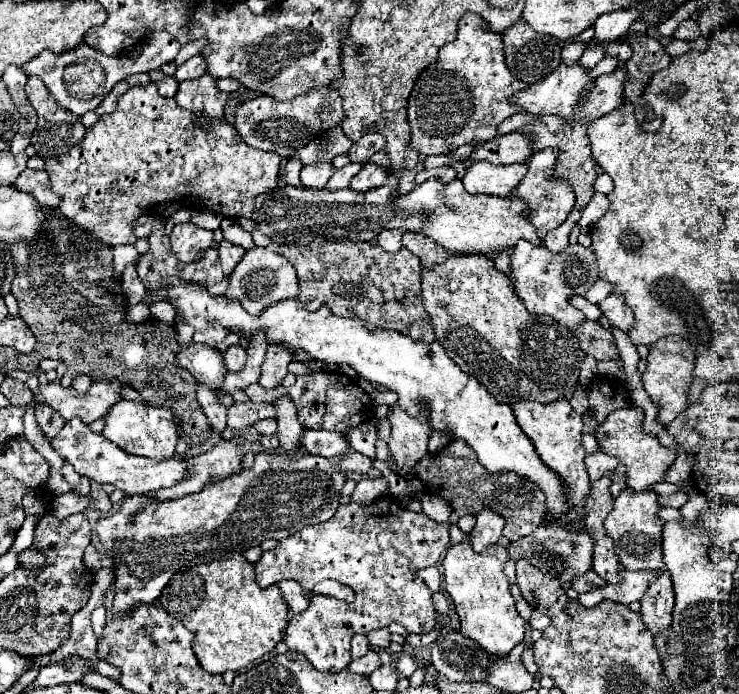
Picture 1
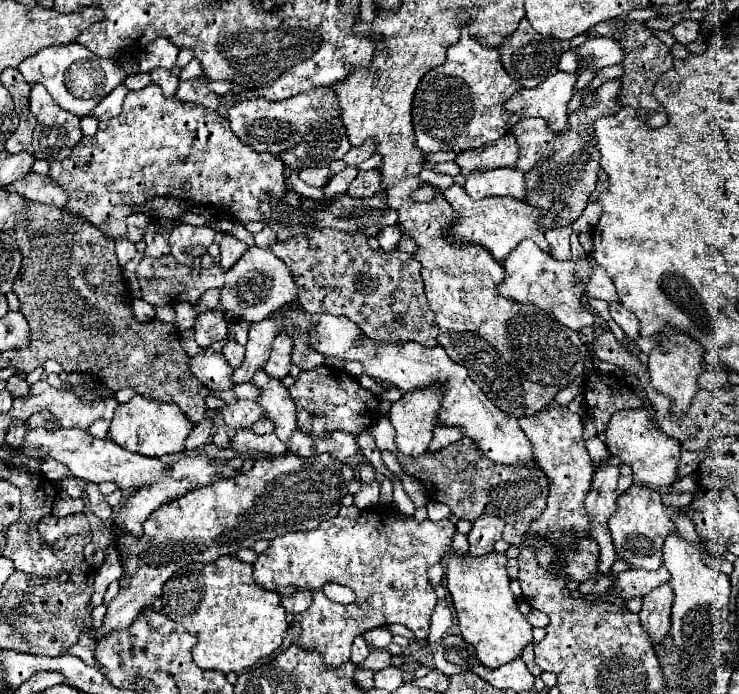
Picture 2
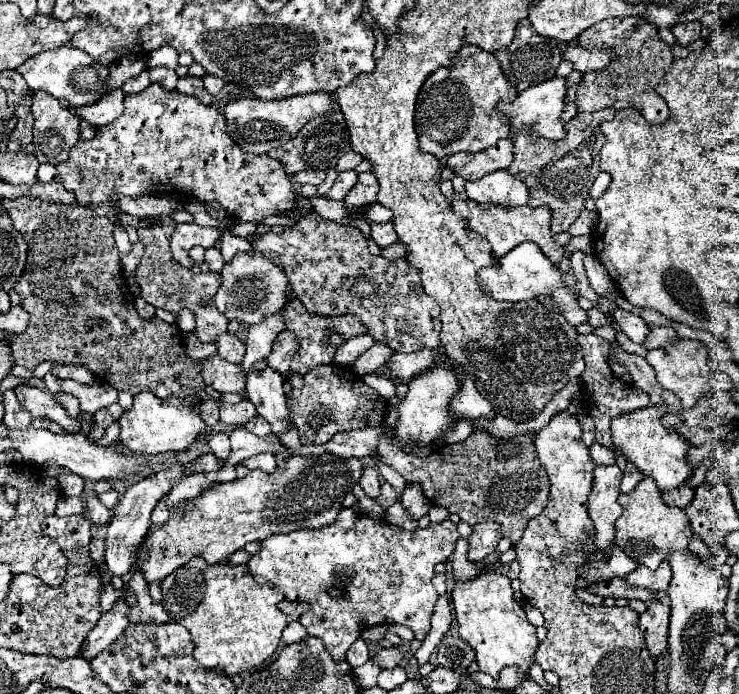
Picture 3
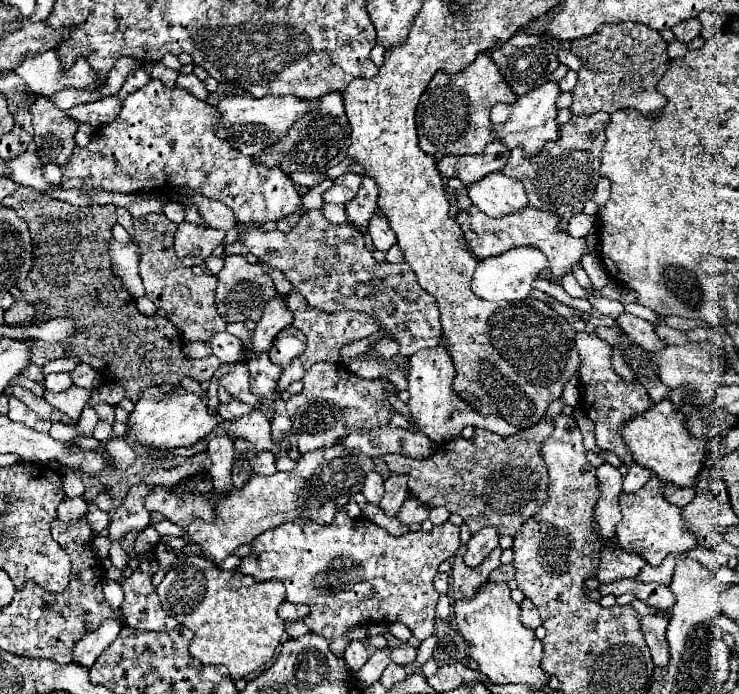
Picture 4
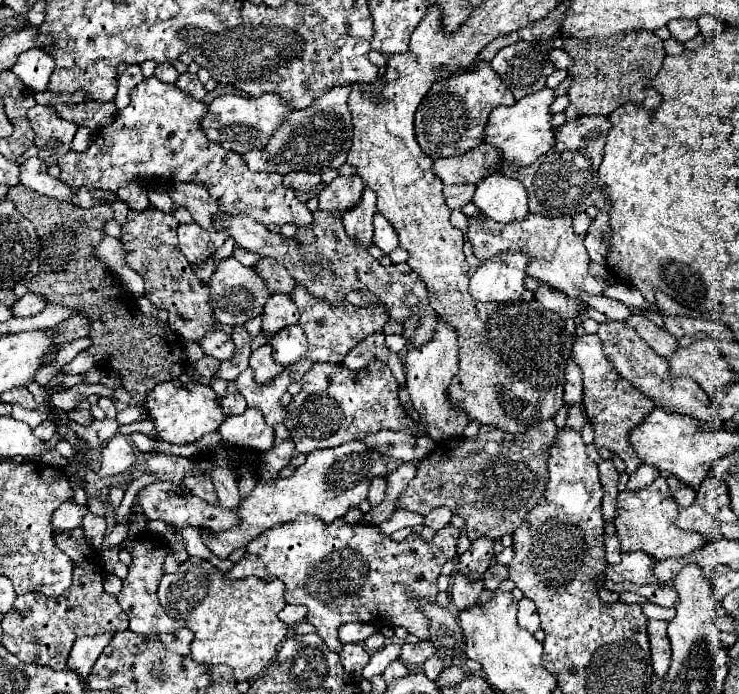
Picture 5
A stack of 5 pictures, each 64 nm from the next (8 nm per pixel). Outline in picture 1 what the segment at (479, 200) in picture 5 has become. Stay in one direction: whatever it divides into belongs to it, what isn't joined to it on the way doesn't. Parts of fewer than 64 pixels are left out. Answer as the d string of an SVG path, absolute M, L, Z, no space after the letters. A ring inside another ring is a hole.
M476 162L466 170L462 182L470 194L490 194L504 198L516 190L526 172L526 164L494 166L490 162Z

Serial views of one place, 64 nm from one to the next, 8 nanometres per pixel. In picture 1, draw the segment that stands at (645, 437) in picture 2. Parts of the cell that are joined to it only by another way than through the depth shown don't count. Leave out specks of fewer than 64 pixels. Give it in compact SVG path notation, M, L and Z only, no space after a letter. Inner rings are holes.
M624 408L612 412L602 426L596 430L596 440L600 444L600 450L604 454L616 456L620 464L628 468L628 486L634 490L648 490L650 486L664 480L668 468L674 464L678 452L674 448L666 448L660 444L660 440L652 434L646 434L642 430L644 410L642 408Z

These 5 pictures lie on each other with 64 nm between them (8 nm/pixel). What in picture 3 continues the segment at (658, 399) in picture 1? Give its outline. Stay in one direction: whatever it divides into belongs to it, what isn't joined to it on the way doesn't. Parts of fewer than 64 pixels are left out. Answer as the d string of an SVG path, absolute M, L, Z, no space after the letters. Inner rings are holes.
M674 340L662 348L648 350L646 360L654 368L660 386L664 386L666 390L672 390L682 400L684 408L692 408L696 404L696 400L700 400L710 391L708 380L714 374L714 370L708 366L708 354L710 354L710 350L702 342Z

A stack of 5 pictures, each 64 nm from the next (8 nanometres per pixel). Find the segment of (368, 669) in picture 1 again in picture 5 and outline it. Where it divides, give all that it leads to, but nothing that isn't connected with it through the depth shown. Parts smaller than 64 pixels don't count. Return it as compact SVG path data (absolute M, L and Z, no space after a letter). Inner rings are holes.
M422 640L418 644L402 644L400 660L408 666L416 666L416 664L424 664L424 660L428 660L434 652L436 648L432 646L430 640Z

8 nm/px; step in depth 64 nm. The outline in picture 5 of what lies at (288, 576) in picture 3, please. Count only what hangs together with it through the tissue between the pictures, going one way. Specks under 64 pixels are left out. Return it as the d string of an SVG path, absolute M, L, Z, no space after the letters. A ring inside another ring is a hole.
M300 514L290 524L278 524L266 530L262 536L254 538L246 546L244 558L234 564L228 572L228 578L248 578L256 576L264 582L278 578L286 586L286 604L302 604L308 608L306 620L316 626L318 636L332 652L342 650L342 642L338 640L338 628L346 622L372 622L374 626L402 626L410 634L418 636L420 640L428 638L428 618L418 610L418 604L412 602L412 594L426 596L428 600L436 600L438 594L438 576L444 562L456 558L456 544L458 544L460 530L452 524L444 526L436 532L432 542L422 542L420 534L410 534L406 540L396 542L390 536L378 532L372 524L346 524L344 520L334 520L332 524L320 522L316 516Z

